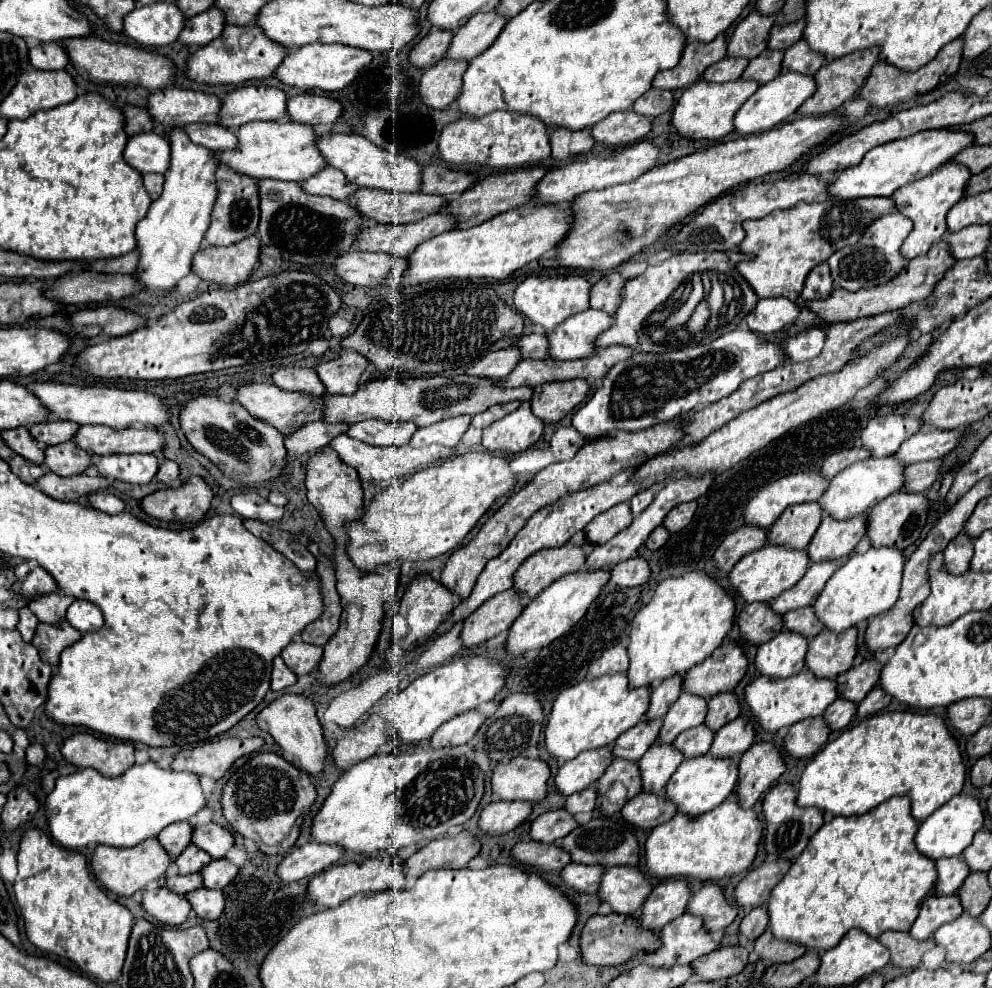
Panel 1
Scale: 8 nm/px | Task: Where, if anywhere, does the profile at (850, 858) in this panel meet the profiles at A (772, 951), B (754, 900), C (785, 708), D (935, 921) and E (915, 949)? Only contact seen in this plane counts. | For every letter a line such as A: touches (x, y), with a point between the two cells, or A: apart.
A: touches (787, 940)
B: touches (777, 884)
C: apart
D: touches (918, 913)
E: touches (893, 930)

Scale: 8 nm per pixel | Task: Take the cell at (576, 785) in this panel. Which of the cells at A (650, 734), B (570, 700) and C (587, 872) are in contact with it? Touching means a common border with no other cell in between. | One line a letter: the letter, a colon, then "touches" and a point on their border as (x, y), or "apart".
A: touches (612, 753)
B: touches (584, 751)
C: apart

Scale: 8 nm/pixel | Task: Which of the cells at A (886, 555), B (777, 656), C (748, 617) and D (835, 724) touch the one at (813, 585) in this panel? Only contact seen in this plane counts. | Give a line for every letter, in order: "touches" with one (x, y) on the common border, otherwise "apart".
A: touches (825, 584)
B: apart
C: touches (773, 610)
D: apart

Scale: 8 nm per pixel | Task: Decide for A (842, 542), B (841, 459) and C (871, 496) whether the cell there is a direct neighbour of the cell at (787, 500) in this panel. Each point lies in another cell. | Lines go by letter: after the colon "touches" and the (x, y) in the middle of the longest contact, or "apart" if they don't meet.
A: apart
B: touches (823, 476)
C: touches (823, 491)

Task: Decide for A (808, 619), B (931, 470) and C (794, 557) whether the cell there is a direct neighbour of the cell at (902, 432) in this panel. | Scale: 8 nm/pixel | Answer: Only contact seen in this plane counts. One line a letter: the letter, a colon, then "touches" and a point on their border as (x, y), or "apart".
A: apart
B: apart
C: apart

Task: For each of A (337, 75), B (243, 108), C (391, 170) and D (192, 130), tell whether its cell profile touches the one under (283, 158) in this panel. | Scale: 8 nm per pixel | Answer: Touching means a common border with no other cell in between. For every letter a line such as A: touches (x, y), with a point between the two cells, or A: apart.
A: apart
B: touches (260, 120)
C: touches (317, 149)
D: touches (229, 148)

